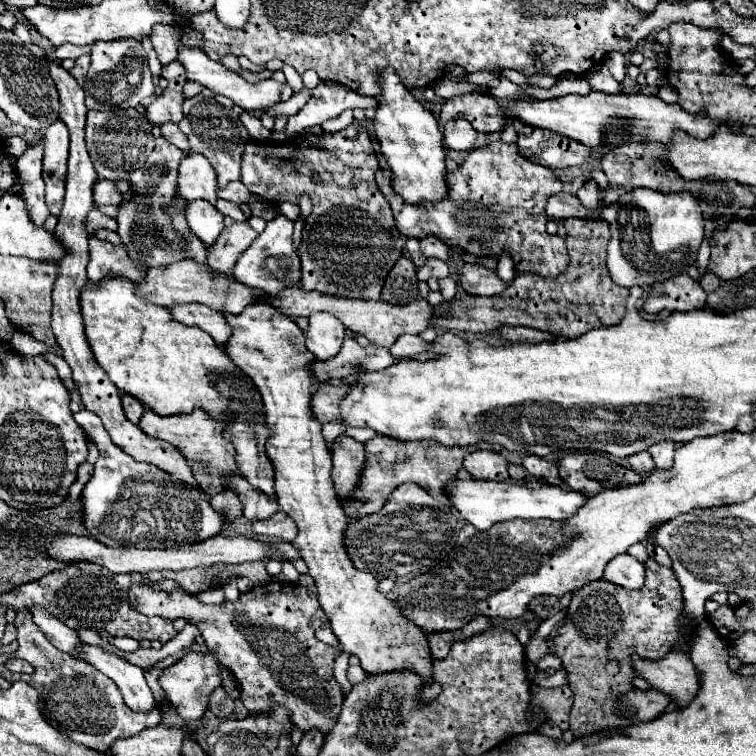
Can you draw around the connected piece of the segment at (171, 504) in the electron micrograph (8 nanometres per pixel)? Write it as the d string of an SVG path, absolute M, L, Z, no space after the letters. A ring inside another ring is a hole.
M81 410L73 414L73 418L85 430L87 440L99 450L95 474L81 492L81 520L89 536L109 548L173 548L203 542L223 530L223 524L227 522L225 514L217 512L199 488L185 488L181 480L157 466L135 462L111 442L99 416L93 412ZM171 514L175 518L171 518Z

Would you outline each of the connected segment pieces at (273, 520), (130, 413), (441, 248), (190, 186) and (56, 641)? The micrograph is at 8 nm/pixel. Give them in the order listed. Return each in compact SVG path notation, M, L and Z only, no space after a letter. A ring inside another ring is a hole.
M277 512L275 516L271 516L267 520L255 520L253 532L261 534L261 536L273 536L283 542L291 542L297 536L295 522L285 512Z
M121 394L121 400L123 400L123 412L125 412L125 416L127 416L133 424L137 424L139 418L143 416L143 412L145 412L143 404L139 404L139 400L135 400L133 396L127 396L127 394Z
M427 236L427 238L421 240L421 252L427 258L439 258L439 260L447 260L449 258L447 244L443 244L441 240L435 240L435 236Z
M189 154L181 160L177 176L177 194L183 200L207 200L215 206L217 202L217 180L215 170L205 156Z
M31 608L31 616L39 630L47 636L47 640L61 652L71 654L71 648L75 648L75 644L81 642L75 630L61 624L61 620L55 620L55 616L51 616L45 608Z

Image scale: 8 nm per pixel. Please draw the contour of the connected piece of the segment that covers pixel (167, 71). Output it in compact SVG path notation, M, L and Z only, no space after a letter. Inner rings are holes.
M171 62L163 68L161 74L167 80L167 88L161 92L161 96L147 106L147 120L155 126L165 124L165 122L179 122L183 118L181 106L183 106L183 84L185 84L185 76L183 76L183 68L179 68L179 64Z

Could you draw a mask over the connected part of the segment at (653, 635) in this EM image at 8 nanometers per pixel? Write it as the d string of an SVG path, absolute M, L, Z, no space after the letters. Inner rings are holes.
M647 560L645 562L645 570L647 570L647 580L643 588L639 590L627 590L627 588L619 588L617 584L607 584L605 580L597 580L595 584L587 584L587 588L581 588L579 592L573 592L571 604L567 608L567 616L563 626L557 630L555 638L553 638L553 654L561 658L563 668L567 672L569 678L569 688L573 690L573 710L571 710L571 732L575 738L585 738L589 734L601 732L601 730L615 730L615 728L627 728L627 720L623 720L621 716L615 714L615 702L621 694L627 694L629 690L633 690L631 682L635 678L629 660L631 660L631 652L637 652L643 658L649 660L659 660L663 658L667 652L671 652L671 648L675 646L677 638L679 638L679 616L683 612L683 596L681 596L681 586L673 574L671 568L657 564L655 560ZM609 660L619 662L619 672L617 674L609 674L605 670L605 664Z

